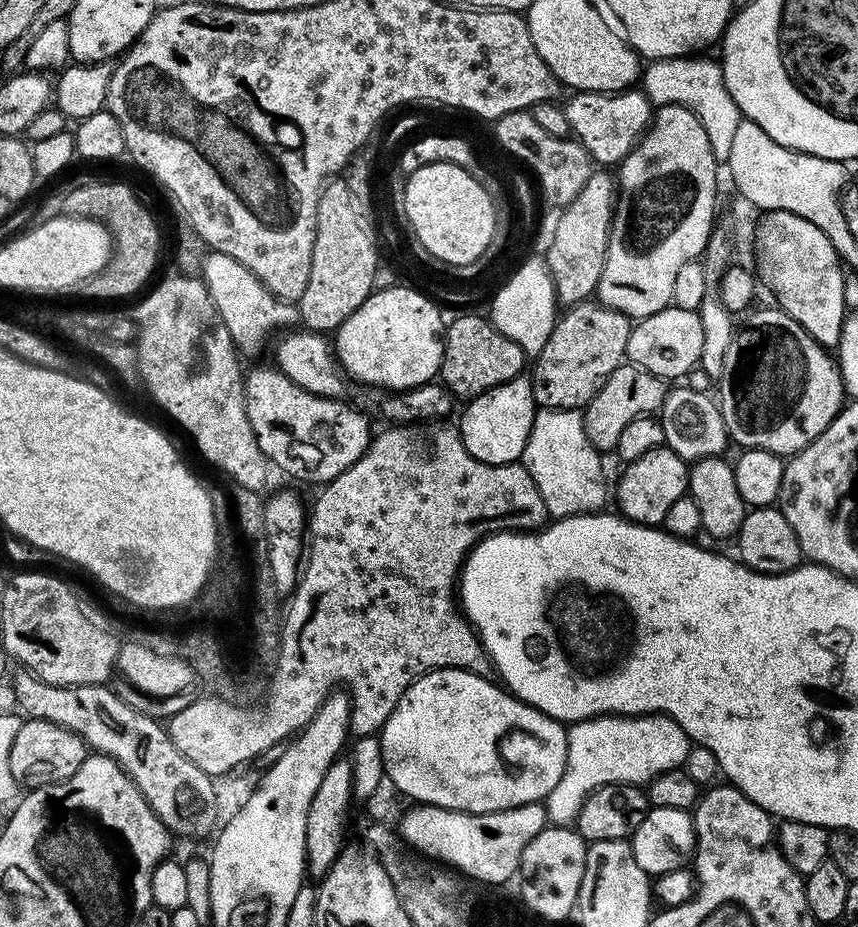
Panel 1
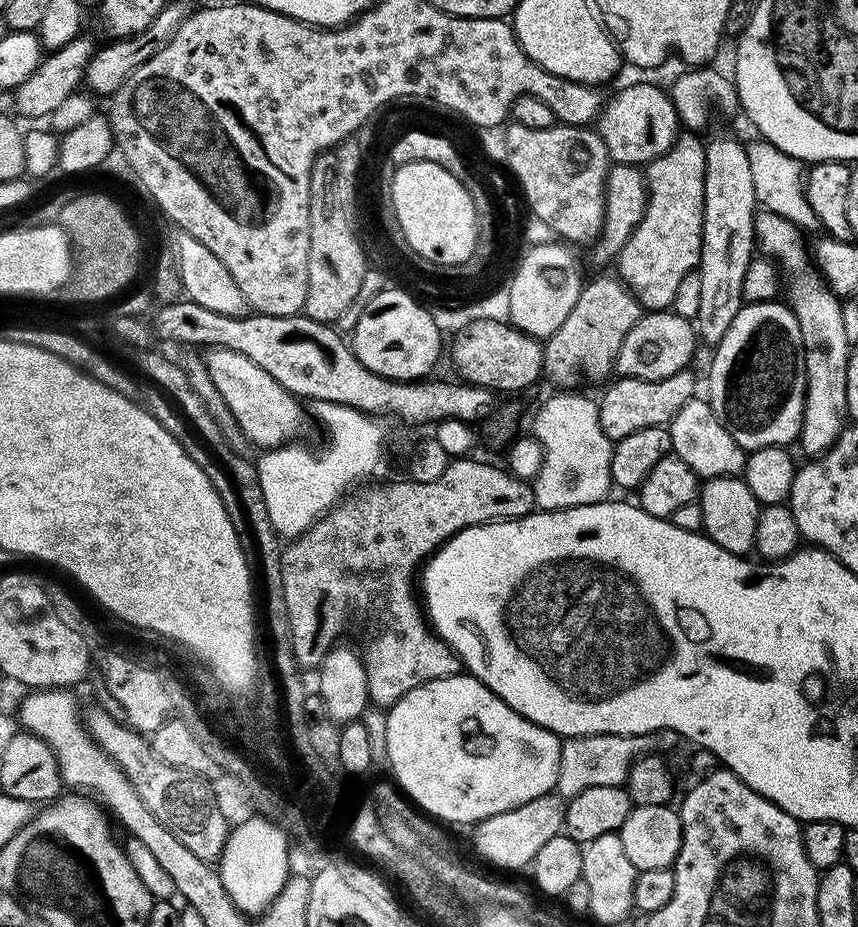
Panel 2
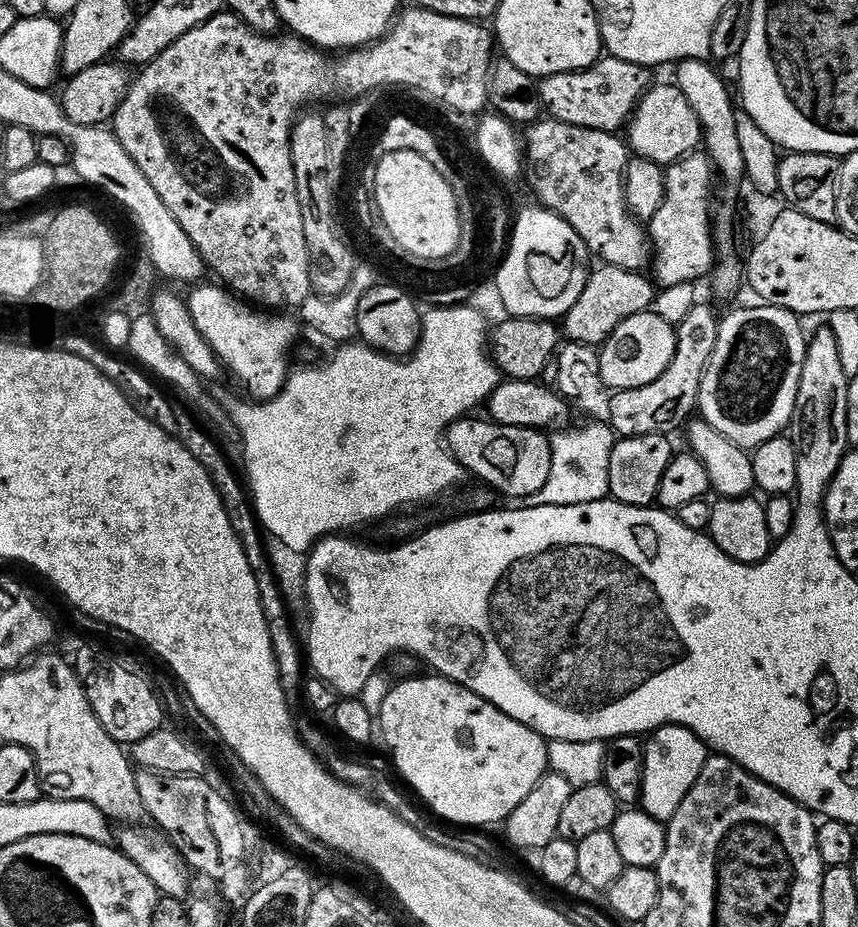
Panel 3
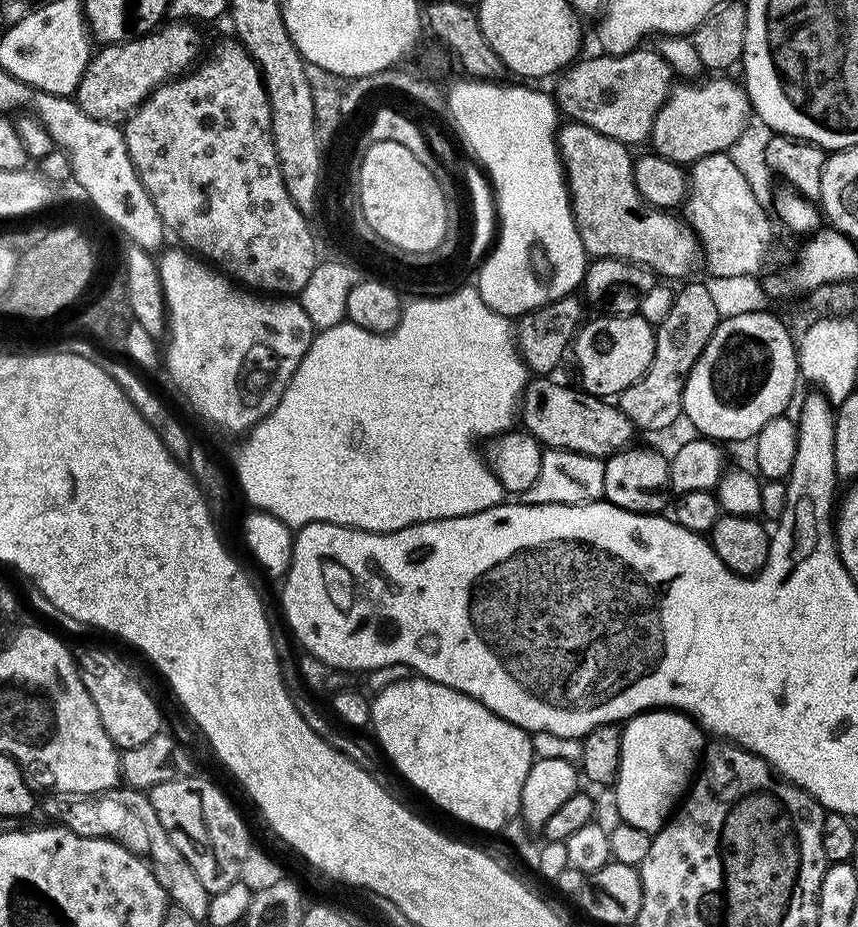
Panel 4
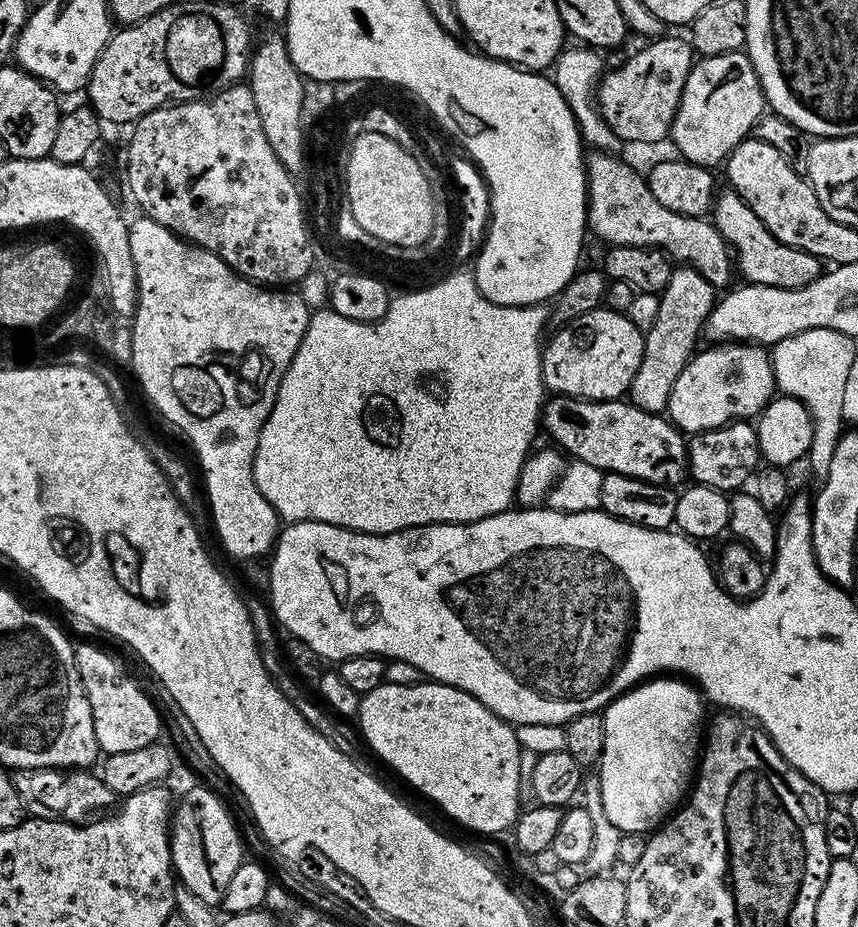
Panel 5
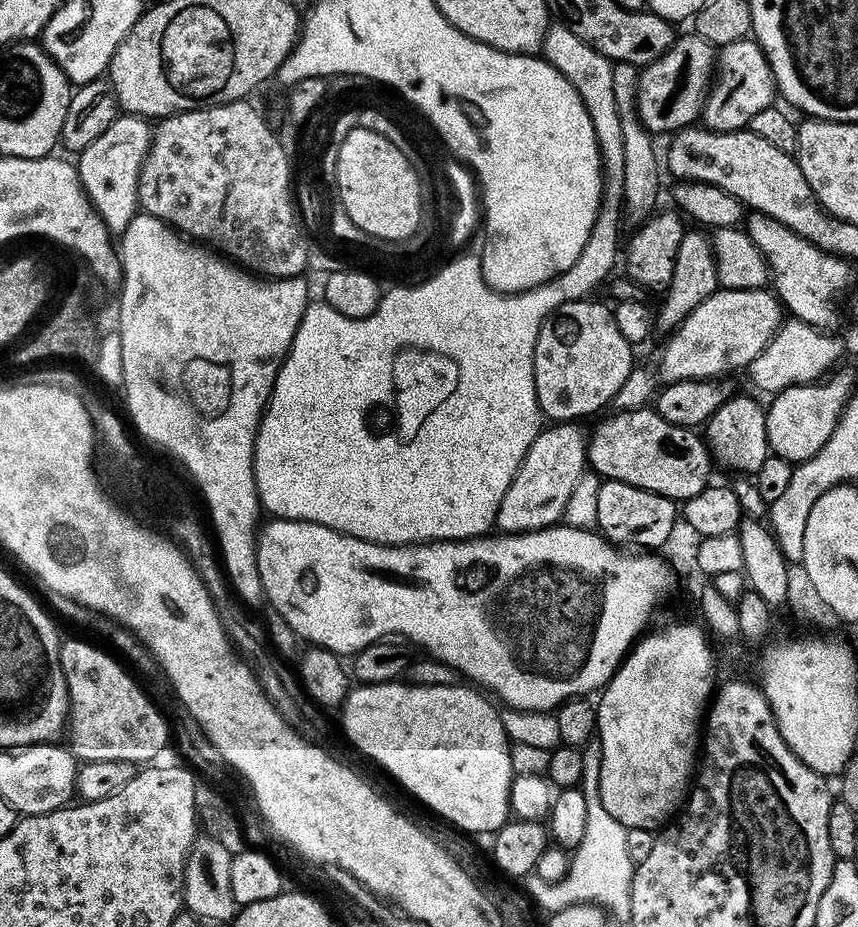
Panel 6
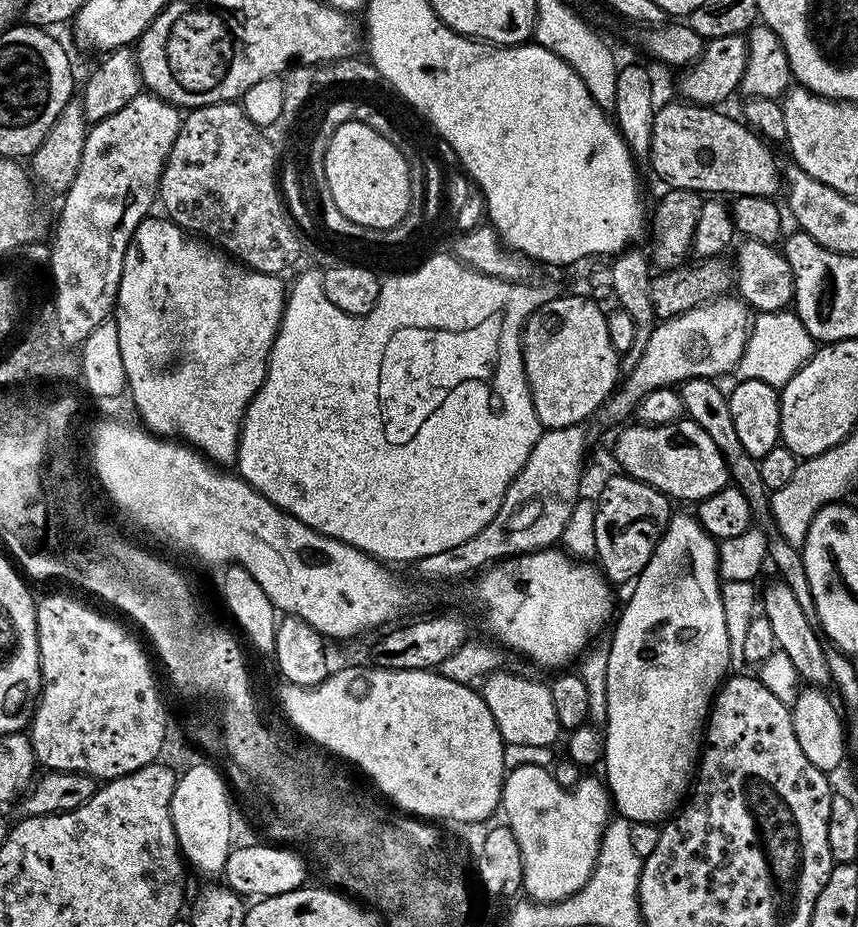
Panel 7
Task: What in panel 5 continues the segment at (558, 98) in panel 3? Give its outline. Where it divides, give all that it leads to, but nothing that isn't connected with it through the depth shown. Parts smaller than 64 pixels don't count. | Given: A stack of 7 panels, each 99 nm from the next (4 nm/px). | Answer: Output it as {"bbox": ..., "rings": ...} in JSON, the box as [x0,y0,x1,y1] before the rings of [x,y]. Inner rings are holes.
{"bbox":[596,34,694,144],"rings":[[[671,34],[645,44],[645,48],[633,51],[624,65],[601,75],[596,85],[596,106],[606,126],[614,130],[621,142],[660,144],[669,139],[674,114],[694,63],[694,49],[687,39],[679,40]]]}

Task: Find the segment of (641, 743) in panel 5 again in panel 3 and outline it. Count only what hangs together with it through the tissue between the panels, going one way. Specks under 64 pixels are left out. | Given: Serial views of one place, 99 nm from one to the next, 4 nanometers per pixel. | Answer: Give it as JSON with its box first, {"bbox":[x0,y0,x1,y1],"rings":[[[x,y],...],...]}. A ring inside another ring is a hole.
{"bbox":[639,724,710,822],"rings":[[[664,724],[643,741],[644,765],[640,779],[639,807],[656,820],[666,822],[678,810],[678,802],[686,798],[686,790],[694,786],[698,770],[706,762],[710,749],[691,730],[681,724]]]}

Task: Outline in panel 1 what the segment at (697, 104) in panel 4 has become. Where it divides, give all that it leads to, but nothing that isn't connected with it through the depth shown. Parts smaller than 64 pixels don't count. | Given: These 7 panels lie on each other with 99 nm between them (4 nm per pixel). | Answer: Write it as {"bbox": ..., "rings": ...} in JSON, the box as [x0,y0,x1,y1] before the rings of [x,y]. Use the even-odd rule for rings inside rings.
{"bbox":[563,90,654,166],"rings":[[[625,90],[615,94],[576,92],[573,97],[569,104],[563,105],[571,135],[580,141],[600,166],[616,166],[628,157],[628,151],[640,141],[654,115],[654,105],[640,90]]]}

